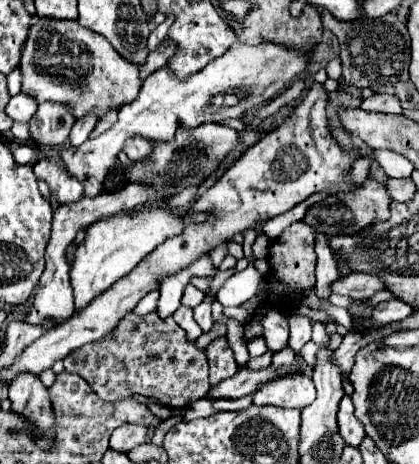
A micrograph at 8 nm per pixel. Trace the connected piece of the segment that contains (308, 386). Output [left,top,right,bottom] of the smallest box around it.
[252,375,316,409]

